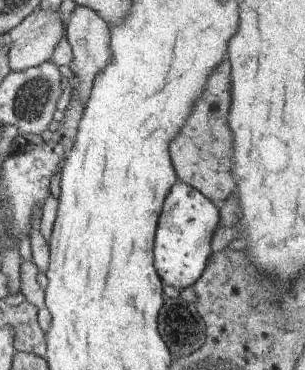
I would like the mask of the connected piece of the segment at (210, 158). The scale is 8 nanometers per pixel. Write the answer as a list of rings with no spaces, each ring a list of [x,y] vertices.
[[[224,61],[208,79],[208,89],[194,105],[192,115],[170,143],[170,157],[180,181],[198,189],[214,206],[224,205],[228,195],[236,189],[232,177],[232,131],[228,129],[228,107],[232,99],[230,65]]]

